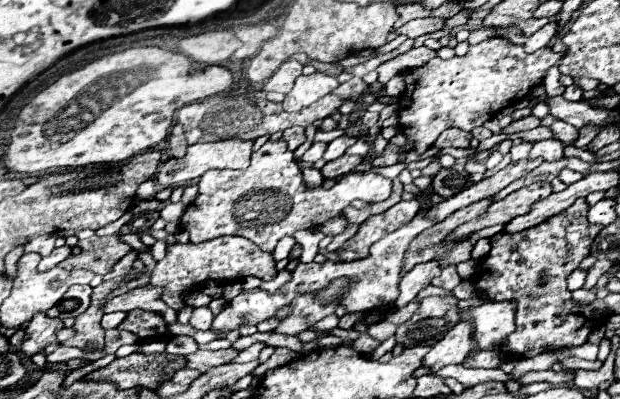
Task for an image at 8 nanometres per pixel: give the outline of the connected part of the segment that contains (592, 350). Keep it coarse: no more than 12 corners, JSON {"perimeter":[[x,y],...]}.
{"perimeter":[[586,342],[565,348],[567,357],[578,355],[584,360],[597,360],[599,346]]}

